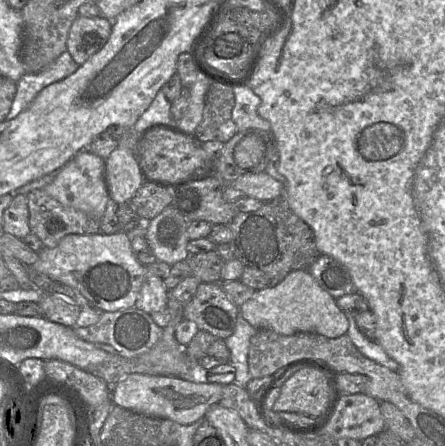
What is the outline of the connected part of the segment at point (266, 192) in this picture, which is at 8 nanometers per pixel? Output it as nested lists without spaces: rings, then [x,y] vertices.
[[[265,171],[243,175],[225,185],[232,185],[247,197],[261,202],[273,200],[284,194],[284,185]]]

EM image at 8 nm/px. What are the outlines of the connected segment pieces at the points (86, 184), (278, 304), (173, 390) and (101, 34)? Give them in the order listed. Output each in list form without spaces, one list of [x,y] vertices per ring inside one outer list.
[[[83,150],[71,158],[55,173],[54,180],[43,189],[65,206],[86,212],[95,219],[101,219],[109,201],[108,187],[105,181],[105,159]]]
[[[308,270],[292,271],[276,286],[255,291],[239,310],[244,320],[255,329],[268,329],[281,335],[303,332],[338,338],[349,329],[347,313],[337,305],[332,295],[320,287]]]
[[[133,373],[123,377],[111,387],[111,401],[114,405],[132,412],[153,418],[169,419],[181,425],[189,425],[205,417],[209,408],[218,404],[223,394],[224,386],[218,383],[208,383],[204,380],[183,380],[180,378]]]
[[[78,16],[73,21],[67,38],[67,52],[79,66],[105,45],[111,35],[112,22],[102,16]]]

